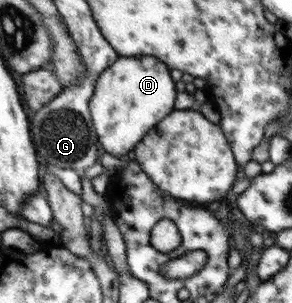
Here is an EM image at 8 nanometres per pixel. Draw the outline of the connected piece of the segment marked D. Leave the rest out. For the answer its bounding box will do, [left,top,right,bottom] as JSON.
[92,56,176,159]

